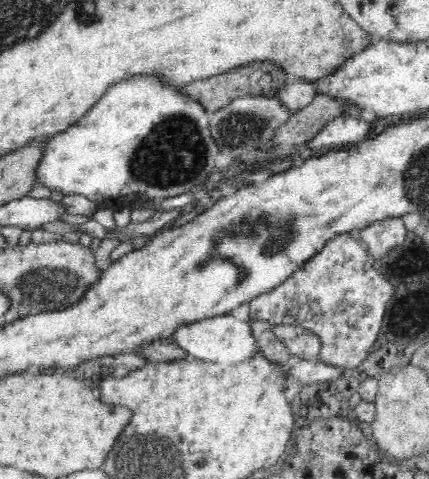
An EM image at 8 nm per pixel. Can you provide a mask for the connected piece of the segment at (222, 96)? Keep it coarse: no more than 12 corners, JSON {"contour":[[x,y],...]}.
{"contour":[[254,61],[179,90],[211,113],[239,96],[270,95],[285,68]]}

